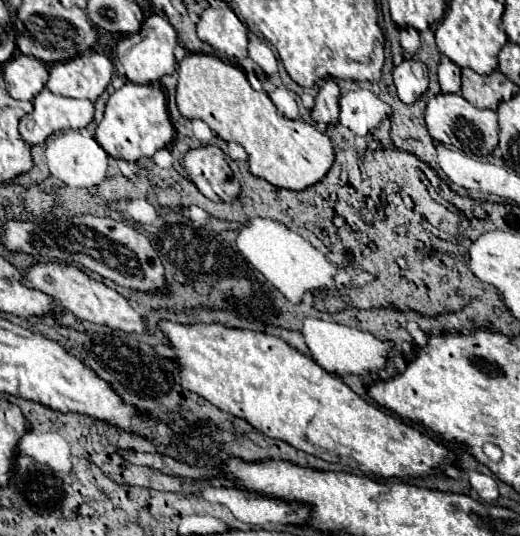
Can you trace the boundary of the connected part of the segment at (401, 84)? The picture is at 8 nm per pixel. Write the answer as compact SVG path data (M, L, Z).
M404 60L394 68L394 84L400 100L414 104L428 88L428 68L420 60Z

